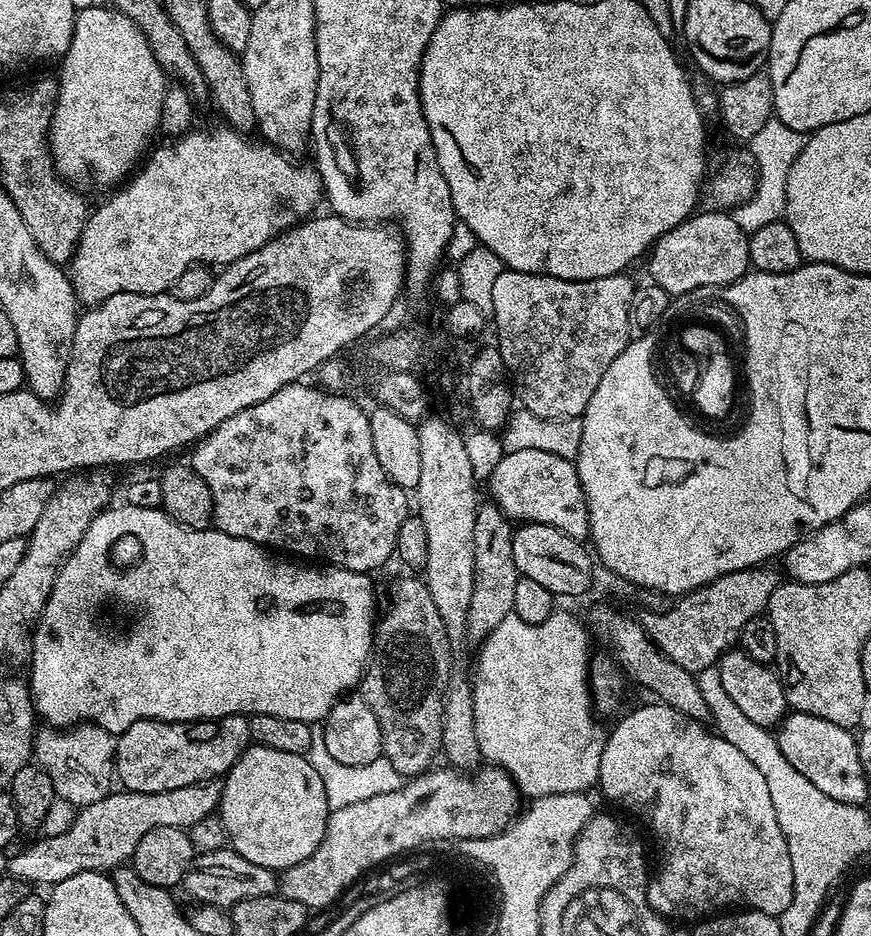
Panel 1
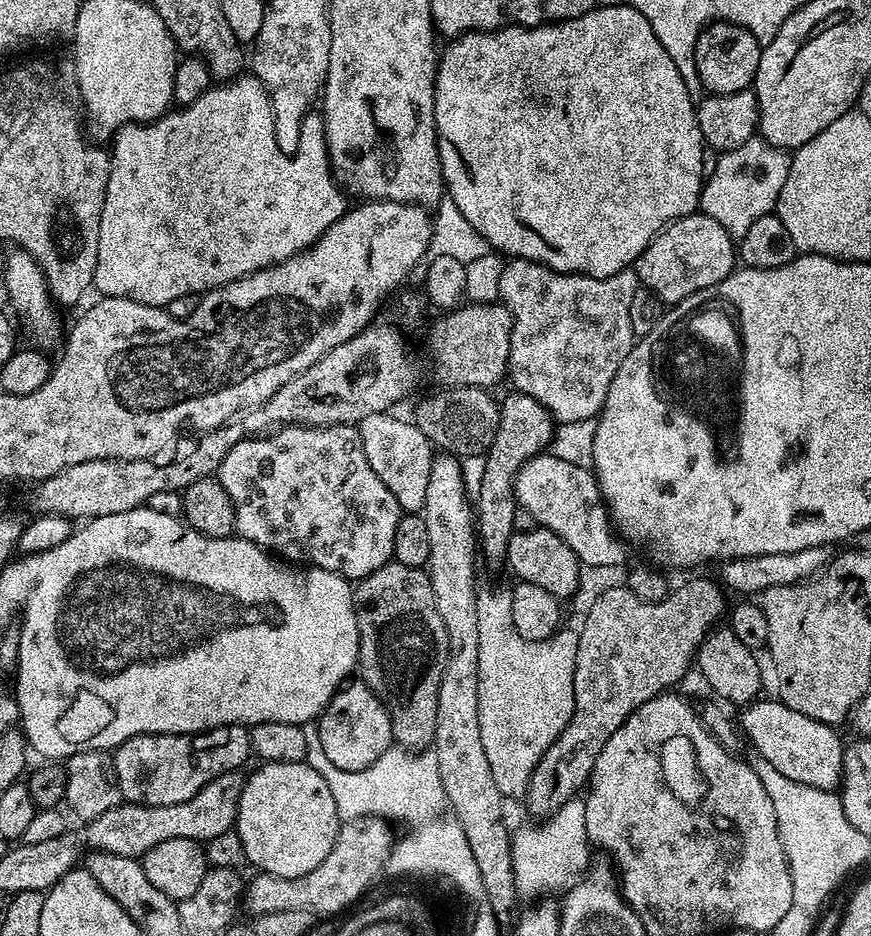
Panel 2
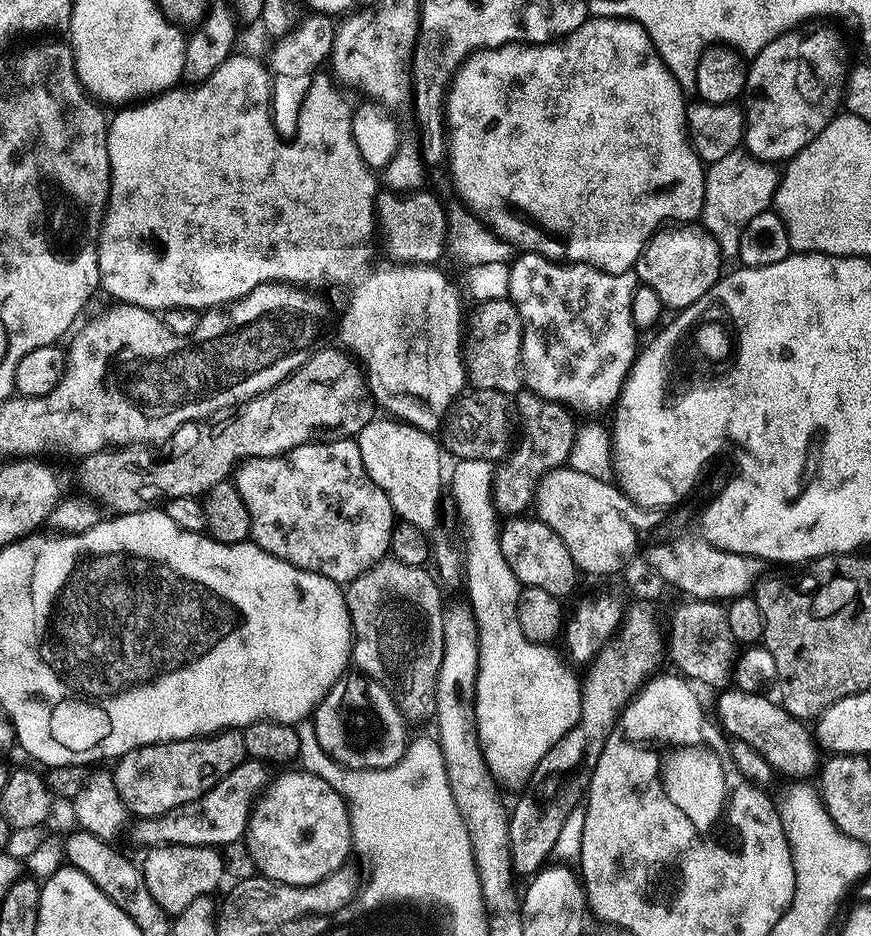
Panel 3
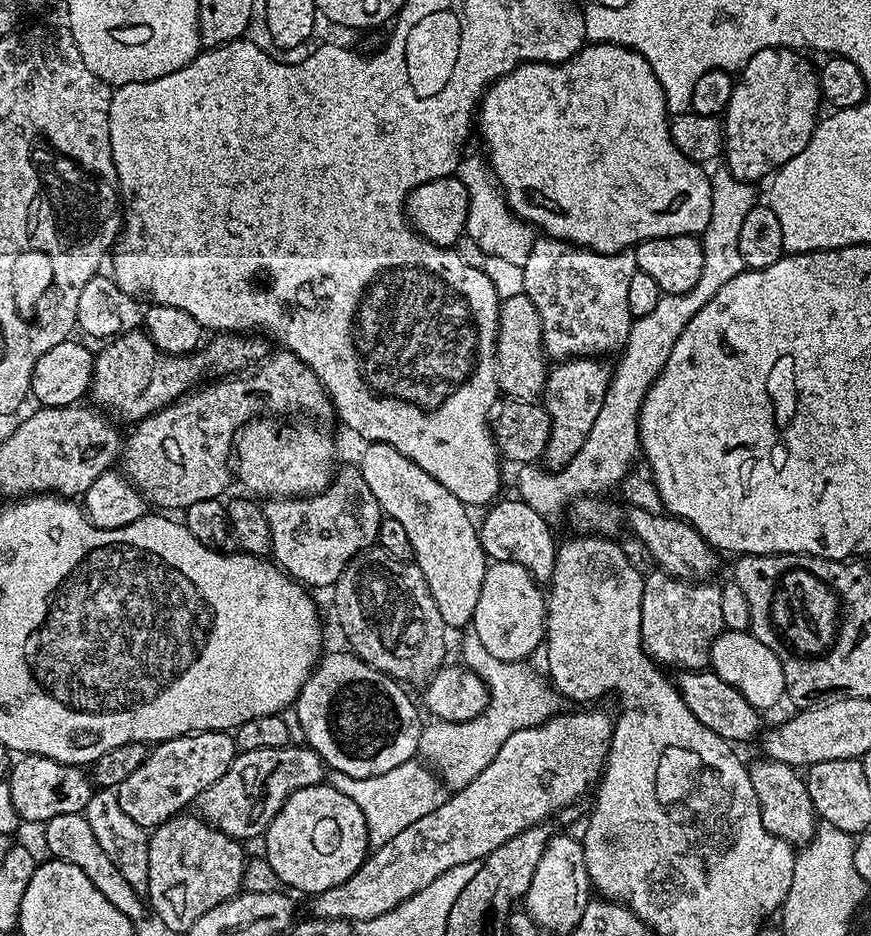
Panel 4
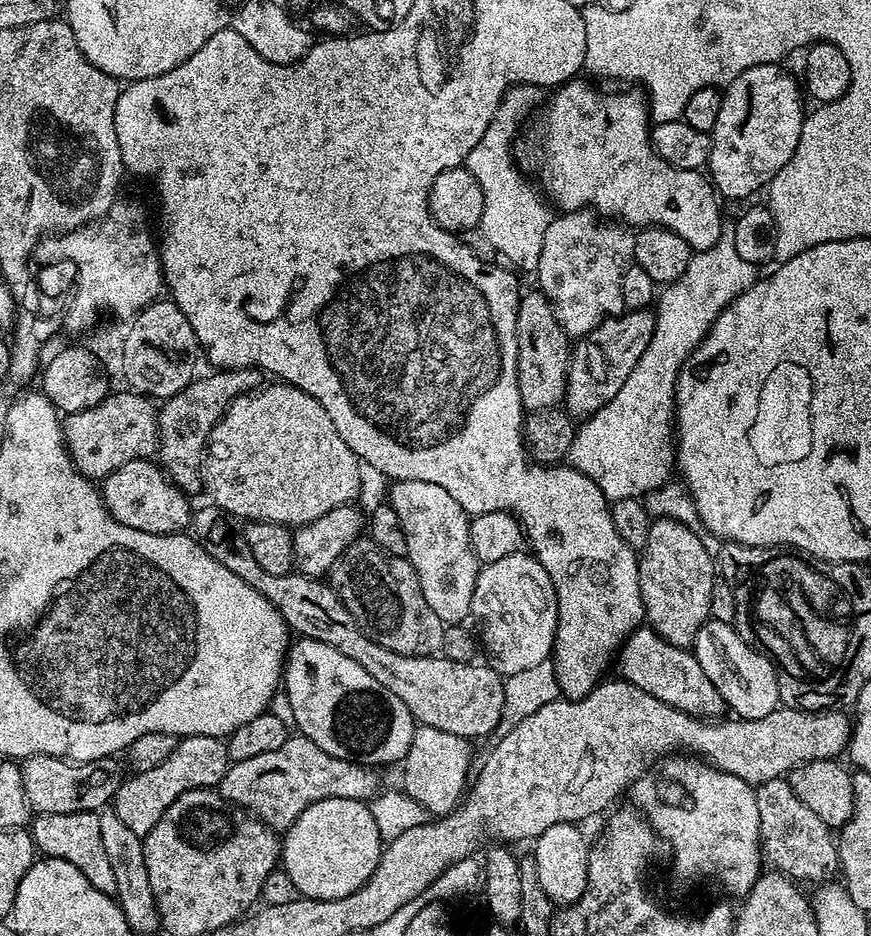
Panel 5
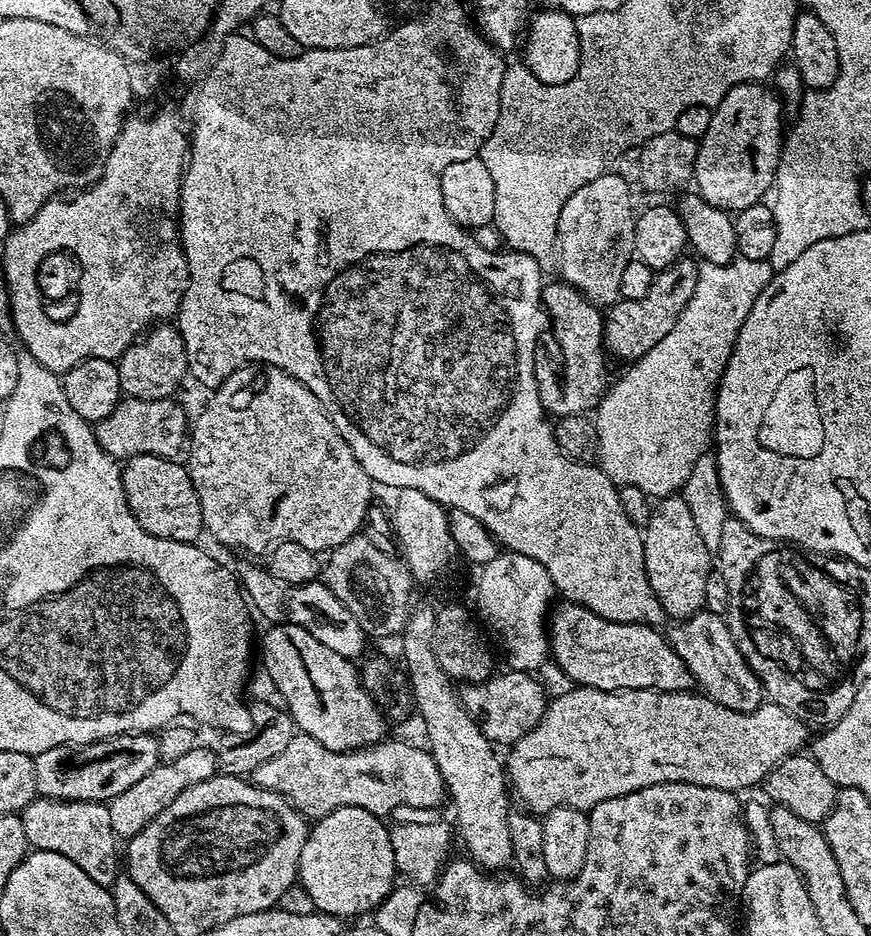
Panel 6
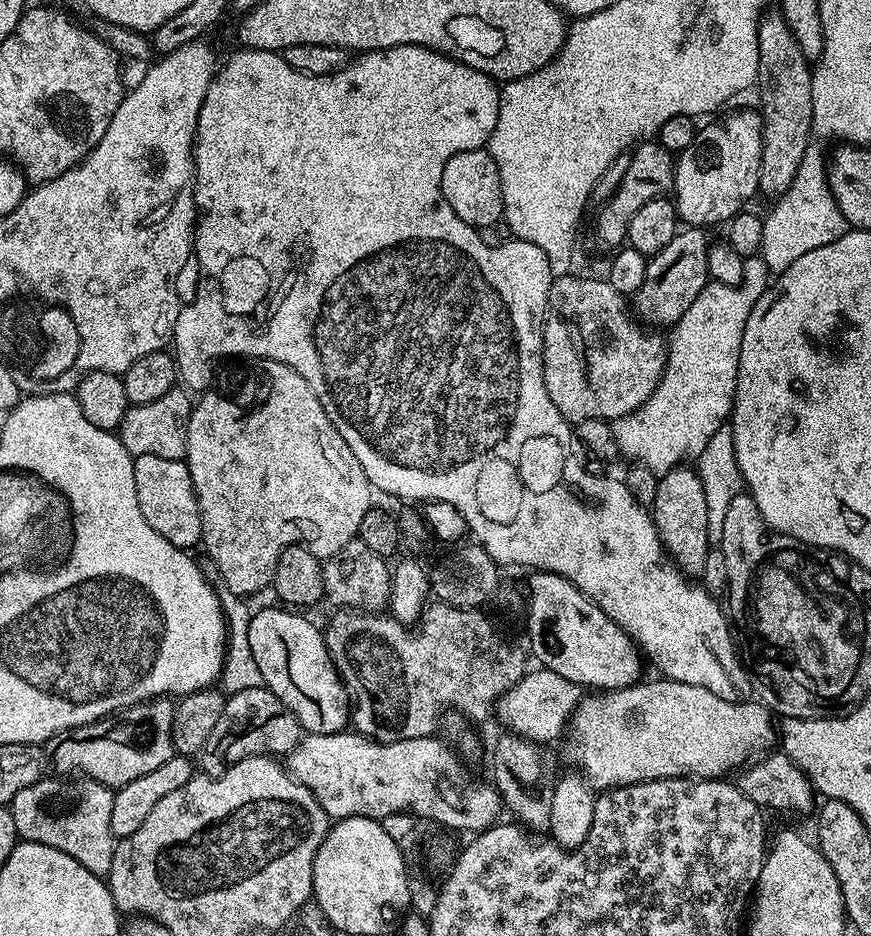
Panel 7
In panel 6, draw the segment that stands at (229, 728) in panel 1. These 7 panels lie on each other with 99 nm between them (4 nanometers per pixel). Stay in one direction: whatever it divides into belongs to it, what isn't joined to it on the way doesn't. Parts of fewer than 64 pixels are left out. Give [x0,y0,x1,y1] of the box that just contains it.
[107,746,217,838]

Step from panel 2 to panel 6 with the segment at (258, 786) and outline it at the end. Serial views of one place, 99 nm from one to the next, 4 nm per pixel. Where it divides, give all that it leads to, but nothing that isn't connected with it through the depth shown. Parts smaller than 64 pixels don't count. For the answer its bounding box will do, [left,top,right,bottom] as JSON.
[298,806,398,918]

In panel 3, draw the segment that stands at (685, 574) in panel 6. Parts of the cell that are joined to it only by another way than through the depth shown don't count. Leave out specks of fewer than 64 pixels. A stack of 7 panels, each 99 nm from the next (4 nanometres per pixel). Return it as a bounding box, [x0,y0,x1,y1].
[670,600,738,690]

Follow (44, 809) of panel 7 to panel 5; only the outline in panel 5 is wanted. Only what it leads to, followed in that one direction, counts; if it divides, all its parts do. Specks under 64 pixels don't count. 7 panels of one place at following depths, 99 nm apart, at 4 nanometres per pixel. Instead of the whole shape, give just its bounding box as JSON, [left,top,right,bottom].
[30,812,115,893]

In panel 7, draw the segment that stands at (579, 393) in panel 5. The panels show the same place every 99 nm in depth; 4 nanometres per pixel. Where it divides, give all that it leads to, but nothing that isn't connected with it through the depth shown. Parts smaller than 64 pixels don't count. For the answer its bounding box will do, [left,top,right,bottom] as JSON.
[634,226,710,330]

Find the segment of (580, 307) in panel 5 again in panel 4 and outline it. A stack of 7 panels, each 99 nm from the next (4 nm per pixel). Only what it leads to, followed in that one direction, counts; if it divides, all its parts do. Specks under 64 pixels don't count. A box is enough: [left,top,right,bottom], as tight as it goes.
[523,234,638,361]

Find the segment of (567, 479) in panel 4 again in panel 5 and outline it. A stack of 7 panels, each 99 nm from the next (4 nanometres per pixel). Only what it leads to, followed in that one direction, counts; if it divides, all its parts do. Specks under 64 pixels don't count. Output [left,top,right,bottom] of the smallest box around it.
[566,230,757,502]

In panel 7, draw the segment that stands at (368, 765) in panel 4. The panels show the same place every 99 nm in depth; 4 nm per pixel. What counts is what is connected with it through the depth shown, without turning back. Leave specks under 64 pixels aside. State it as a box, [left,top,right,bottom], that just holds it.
[249,606,350,734]

